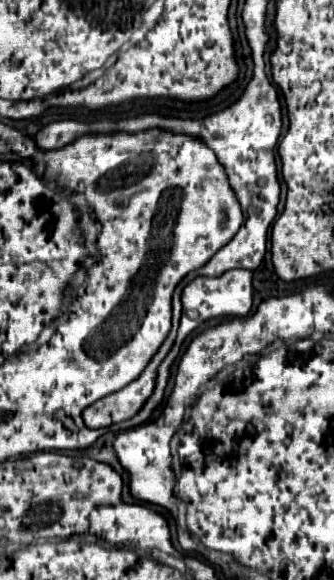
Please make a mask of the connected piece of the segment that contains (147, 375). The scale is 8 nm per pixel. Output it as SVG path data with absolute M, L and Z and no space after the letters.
M177 324L169 332L167 340L161 344L159 352L153 356L153 360L149 362L145 372L135 382L131 382L123 390L109 394L85 408L85 412L83 412L85 424L89 428L97 430L97 428L107 428L111 424L133 418L143 408L147 398L153 394L155 382L157 382L157 368L163 362L163 358L167 356L167 352L171 350L171 346L175 344L175 338L177 338Z

